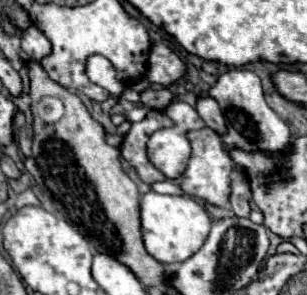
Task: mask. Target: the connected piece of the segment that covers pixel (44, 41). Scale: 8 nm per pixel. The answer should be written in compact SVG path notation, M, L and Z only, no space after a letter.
M27 27L21 35L21 49L29 55L29 59L33 61L41 61L43 57L47 57L51 53L51 45L49 39L35 27Z

